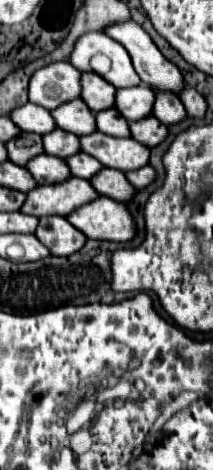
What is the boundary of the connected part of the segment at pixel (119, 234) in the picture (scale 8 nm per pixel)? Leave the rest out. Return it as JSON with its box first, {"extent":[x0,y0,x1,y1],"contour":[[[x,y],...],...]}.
{"extent":[66,195,134,241],"contour":[[[104,195],[74,209],[66,219],[88,239],[130,241],[134,237],[134,221],[126,205]]]}

